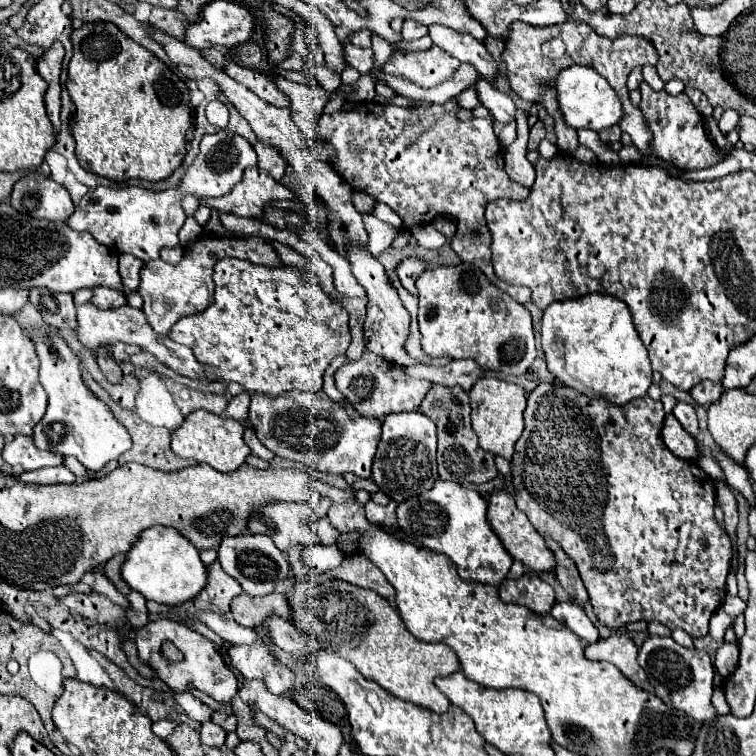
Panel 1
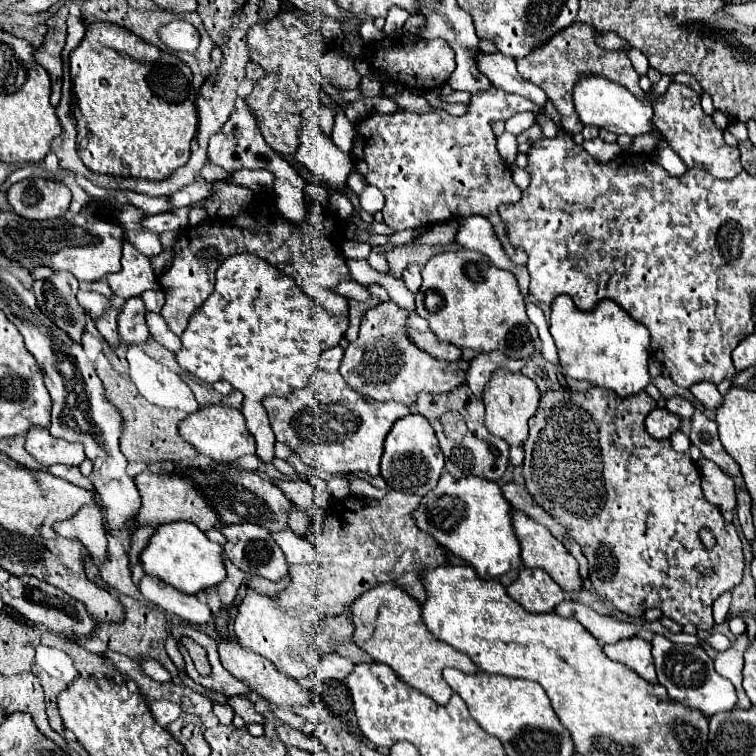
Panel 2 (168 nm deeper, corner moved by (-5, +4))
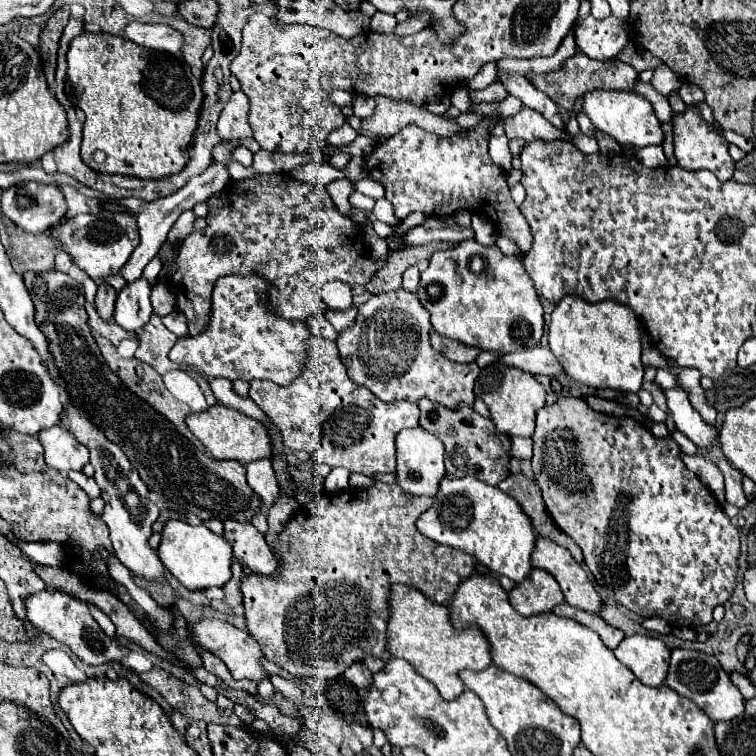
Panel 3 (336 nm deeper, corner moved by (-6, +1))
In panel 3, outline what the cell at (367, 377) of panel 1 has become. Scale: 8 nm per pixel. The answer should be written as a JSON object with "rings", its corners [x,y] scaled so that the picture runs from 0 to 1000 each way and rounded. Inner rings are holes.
{"rings":[[[521,384],[521,386],[505,386],[495,389],[484,402],[474,405],[474,415],[468,423],[468,431],[455,434],[447,439],[444,458],[450,476],[455,479],[460,497],[466,505],[489,513],[503,529],[508,532],[524,532],[524,529],[540,529],[550,534],[558,526],[569,526],[571,532],[579,532],[595,542],[603,542],[608,534],[627,537],[627,505],[632,500],[632,481],[606,481],[593,474],[587,474],[582,466],[577,466],[569,458],[569,415],[556,402],[556,394],[537,384]]]}

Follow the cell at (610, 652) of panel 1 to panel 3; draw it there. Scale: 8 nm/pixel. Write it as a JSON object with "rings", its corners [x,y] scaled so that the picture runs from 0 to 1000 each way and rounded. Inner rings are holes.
{"rings":[[[839,839],[825,844],[812,865],[841,892],[841,897],[847,897],[847,902],[857,907],[878,905],[886,878],[886,857],[876,847]]]}

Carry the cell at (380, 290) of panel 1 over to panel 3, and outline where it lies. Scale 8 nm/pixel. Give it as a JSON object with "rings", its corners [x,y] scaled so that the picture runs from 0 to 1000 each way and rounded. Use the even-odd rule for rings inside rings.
{"rings":[[[571,437],[571,442],[569,442],[569,450],[571,450],[571,458],[574,458],[577,463],[582,463],[587,471],[593,471],[593,476],[601,476],[601,479],[627,479],[627,476],[632,474],[632,468],[638,466],[635,460],[616,458],[616,455],[611,455],[611,452],[587,447],[587,444],[577,442],[574,437]]]}

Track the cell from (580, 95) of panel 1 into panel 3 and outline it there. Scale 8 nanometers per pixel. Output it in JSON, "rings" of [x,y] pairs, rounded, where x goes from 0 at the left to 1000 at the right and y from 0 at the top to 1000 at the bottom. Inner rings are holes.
{"rings":[[[788,119],[788,122],[778,122],[772,127],[772,148],[778,151],[778,156],[783,159],[783,164],[807,177],[817,190],[833,190],[841,196],[852,196],[852,193],[862,193],[862,190],[876,190],[878,188],[878,175],[873,169],[873,159],[865,151],[862,138],[836,122],[799,122],[799,119]]]}

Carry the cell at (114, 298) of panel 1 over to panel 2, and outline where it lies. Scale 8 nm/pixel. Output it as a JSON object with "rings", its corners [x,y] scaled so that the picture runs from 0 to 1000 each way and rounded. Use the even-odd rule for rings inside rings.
{"rings":[[[163,321],[163,340],[160,340],[160,358],[142,364],[142,374],[149,390],[160,398],[184,393],[189,385],[210,382],[208,364],[200,356],[197,343],[184,335],[173,321]]]}

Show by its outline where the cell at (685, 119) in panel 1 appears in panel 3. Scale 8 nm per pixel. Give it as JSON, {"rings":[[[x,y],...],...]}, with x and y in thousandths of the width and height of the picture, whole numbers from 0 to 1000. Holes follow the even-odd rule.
{"rings":[[[910,143],[905,151],[894,151],[892,159],[892,201],[897,209],[897,220],[905,225],[939,225],[952,235],[952,241],[968,238],[971,230],[971,212],[963,204],[963,190],[955,180],[944,175],[944,169],[931,161],[918,143]]]}

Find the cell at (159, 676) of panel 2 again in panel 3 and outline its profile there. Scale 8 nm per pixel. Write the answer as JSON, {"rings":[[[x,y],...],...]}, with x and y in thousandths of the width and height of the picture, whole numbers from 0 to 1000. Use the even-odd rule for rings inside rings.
{"rings":[[[58,780],[53,786],[45,786],[42,791],[37,791],[34,796],[34,807],[37,807],[37,820],[48,828],[54,836],[85,849],[87,854],[93,854],[93,860],[108,870],[114,878],[140,878],[148,873],[161,873],[169,865],[169,857],[159,854],[153,847],[146,847],[135,831],[130,828],[130,823],[119,815],[114,796],[87,786],[87,783],[77,783],[77,780]]]}

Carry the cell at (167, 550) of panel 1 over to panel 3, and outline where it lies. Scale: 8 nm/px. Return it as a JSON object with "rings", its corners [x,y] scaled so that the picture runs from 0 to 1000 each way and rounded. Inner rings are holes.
{"rings":[[[222,688],[214,701],[214,717],[209,725],[209,735],[214,746],[228,757],[228,762],[249,780],[296,775],[304,767],[307,722],[296,717],[294,709],[278,704],[270,693],[254,696],[241,688]]]}

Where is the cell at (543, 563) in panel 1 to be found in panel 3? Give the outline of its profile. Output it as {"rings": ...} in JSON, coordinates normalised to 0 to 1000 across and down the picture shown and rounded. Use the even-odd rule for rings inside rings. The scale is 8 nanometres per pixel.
{"rings":[[[712,712],[709,725],[704,733],[704,749],[725,754],[735,770],[741,772],[749,796],[759,804],[775,807],[775,810],[794,810],[799,796],[794,786],[786,780],[778,759],[762,741],[754,735],[754,730],[743,722],[738,722],[730,714]]]}

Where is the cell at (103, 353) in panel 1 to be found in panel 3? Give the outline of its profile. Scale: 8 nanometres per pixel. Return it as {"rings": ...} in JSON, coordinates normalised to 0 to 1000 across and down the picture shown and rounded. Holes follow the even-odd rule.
{"rings":[[[132,373],[132,376],[130,376],[130,389],[127,389],[124,405],[127,405],[130,415],[132,415],[138,423],[146,423],[146,421],[148,421],[151,399],[153,399],[153,384],[151,384],[148,378],[143,378],[140,373]]]}

